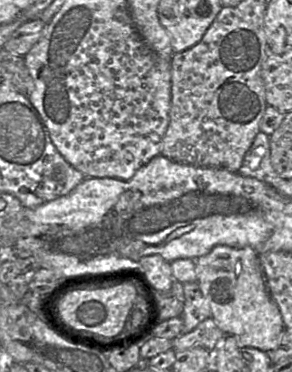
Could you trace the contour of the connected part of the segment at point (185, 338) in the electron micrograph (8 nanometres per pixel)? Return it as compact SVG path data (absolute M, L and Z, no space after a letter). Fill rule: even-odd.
M212 317L202 321L196 328L187 333L181 333L173 340L172 348L181 351L192 347L215 349L217 343L226 334L217 326Z

